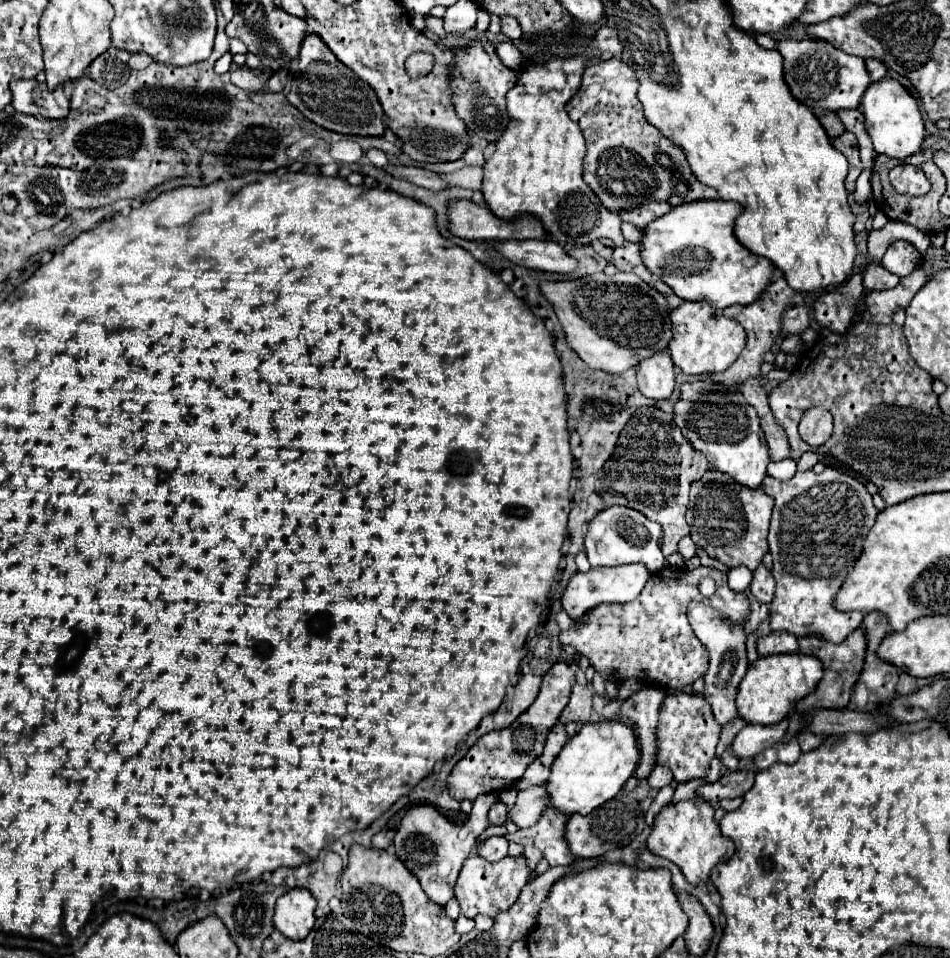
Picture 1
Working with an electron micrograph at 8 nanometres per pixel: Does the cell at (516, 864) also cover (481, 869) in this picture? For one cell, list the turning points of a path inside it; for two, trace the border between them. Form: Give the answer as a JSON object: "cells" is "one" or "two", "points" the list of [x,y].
{"cells":"one","points":[[494,875],[485,884],[475,880]]}

